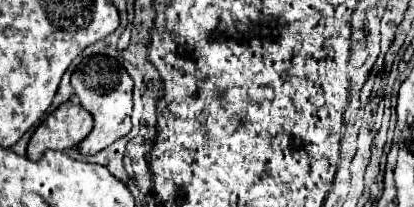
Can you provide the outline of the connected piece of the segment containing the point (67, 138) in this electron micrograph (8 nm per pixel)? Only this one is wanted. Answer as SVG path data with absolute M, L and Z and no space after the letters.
M69 100L61 104L55 112L51 112L37 126L27 146L27 158L35 162L49 148L55 150L75 148L91 130L93 130L91 114L83 110L83 106L79 106L75 100Z

